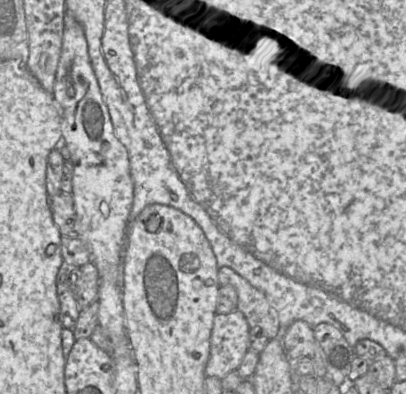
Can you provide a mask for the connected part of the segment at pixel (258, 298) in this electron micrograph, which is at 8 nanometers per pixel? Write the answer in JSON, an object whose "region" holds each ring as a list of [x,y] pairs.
{"region":[[[225,266],[218,269],[218,281],[220,285],[230,285],[235,289],[237,310],[243,314],[250,328],[260,328],[269,340],[277,338],[278,315],[263,292]]]}

